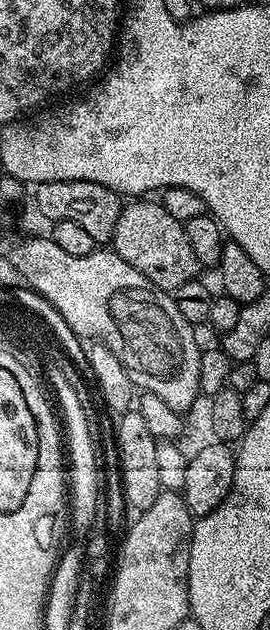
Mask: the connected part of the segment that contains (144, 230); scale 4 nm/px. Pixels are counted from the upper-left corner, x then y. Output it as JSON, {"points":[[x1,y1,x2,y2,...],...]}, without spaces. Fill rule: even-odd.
{"points":[[128,201,117,220,117,228,113,228,110,245,125,264,133,264,141,276,162,290,174,292,181,288,181,284,194,282,200,277,201,264,193,252,193,244,189,244,187,227,165,212,162,201]]}

